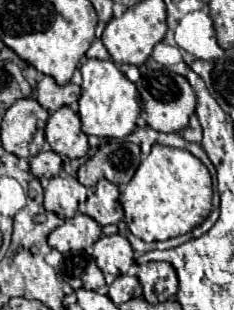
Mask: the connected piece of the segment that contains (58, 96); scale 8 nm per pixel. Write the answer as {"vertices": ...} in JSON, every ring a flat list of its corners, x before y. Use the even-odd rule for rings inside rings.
{"vertices":[[48,75,40,77,38,87,36,87,36,99,48,113,54,113,64,105,72,105,72,101,76,103,78,97,80,97,80,87,78,85,68,83,64,87,60,87]]}

